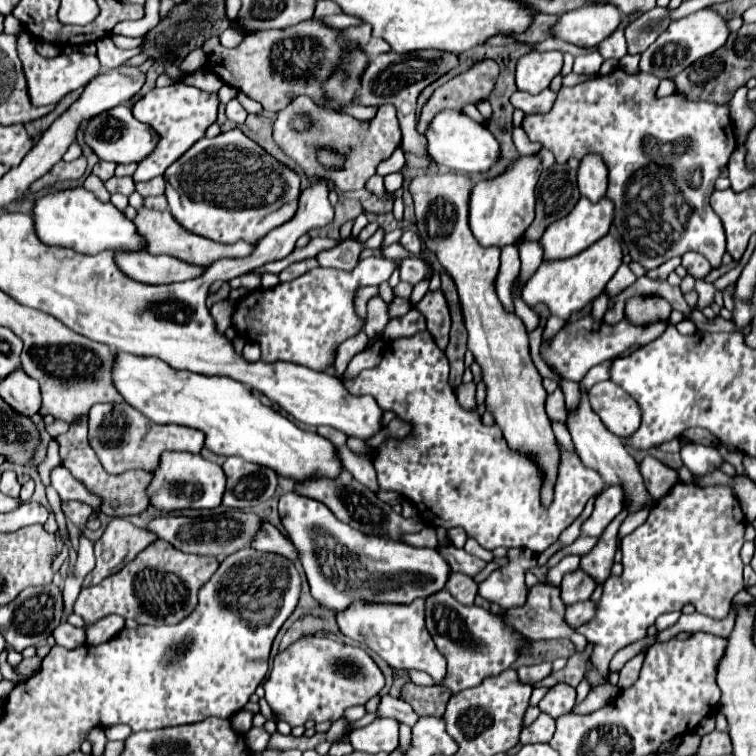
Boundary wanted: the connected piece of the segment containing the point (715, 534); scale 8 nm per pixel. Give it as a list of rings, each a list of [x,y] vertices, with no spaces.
[[[675,485],[673,491],[671,491],[667,497],[663,497],[663,499],[659,501],[659,505],[651,511],[649,519],[647,519],[641,527],[637,527],[631,535],[627,535],[627,537],[621,541],[621,551],[623,551],[623,573],[621,573],[619,577],[609,575],[609,579],[607,579],[605,585],[603,585],[603,595],[601,595],[601,599],[599,599],[599,603],[597,603],[599,609],[595,611],[593,619],[587,621],[587,625],[581,625],[581,627],[577,629],[577,633],[585,635],[587,641],[593,645],[591,663],[593,663],[593,667],[597,669],[597,673],[599,673],[601,677],[607,677],[607,673],[609,673],[607,667],[609,667],[611,657],[613,657],[619,649],[623,649],[623,647],[627,647],[627,645],[631,645],[631,643],[643,639],[643,637],[647,635],[647,627],[653,625],[655,619],[657,619],[659,615],[669,613],[669,611],[681,611],[683,605],[687,605],[687,603],[695,605],[697,613],[703,613],[703,615],[713,617],[713,619],[723,619],[723,617],[729,613],[729,607],[731,607],[733,597],[735,597],[741,589],[745,589],[745,585],[743,585],[743,561],[741,561],[741,557],[739,557],[739,551],[741,551],[743,543],[745,543],[745,525],[743,525],[743,523],[745,523],[745,515],[743,515],[743,511],[741,511],[741,505],[739,505],[739,499],[737,499],[733,487],[729,487],[729,485],[713,485],[713,487],[705,487],[705,489],[679,489],[679,485]]]

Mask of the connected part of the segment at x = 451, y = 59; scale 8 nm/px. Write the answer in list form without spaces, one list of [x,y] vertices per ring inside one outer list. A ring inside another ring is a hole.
[[[421,49],[421,51],[411,51],[411,53],[383,53],[377,55],[375,59],[371,59],[367,73],[363,75],[361,81],[361,91],[359,91],[359,105],[385,105],[391,103],[397,107],[397,115],[401,121],[401,131],[405,133],[405,139],[401,141],[401,147],[405,151],[413,151],[415,155],[423,155],[425,149],[425,141],[423,135],[417,133],[415,135],[415,107],[417,107],[417,97],[419,93],[435,83],[441,75],[449,73],[451,69],[455,69],[459,65],[459,55],[457,53],[447,53],[447,51],[439,51],[439,49]]]

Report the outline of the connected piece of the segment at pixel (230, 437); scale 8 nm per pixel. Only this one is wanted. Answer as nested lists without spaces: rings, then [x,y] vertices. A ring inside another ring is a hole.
[[[115,351],[113,385],[131,407],[155,423],[175,423],[207,433],[205,447],[219,455],[237,455],[245,461],[267,465],[295,481],[307,477],[337,477],[343,467],[335,445],[325,437],[303,431],[287,417],[265,407],[245,385],[227,377],[207,377],[191,371],[175,371],[157,357],[137,357]]]

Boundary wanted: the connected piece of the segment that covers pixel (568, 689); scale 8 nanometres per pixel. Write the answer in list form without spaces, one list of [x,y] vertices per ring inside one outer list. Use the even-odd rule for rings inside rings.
[[[559,683],[549,689],[549,693],[541,699],[539,709],[549,713],[551,717],[559,717],[563,713],[569,713],[575,705],[575,689],[571,685]]]

